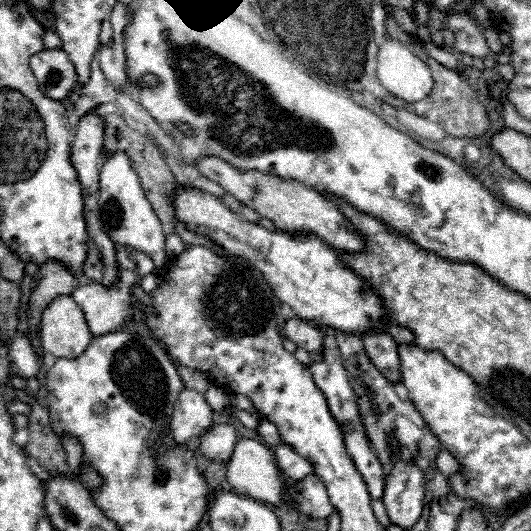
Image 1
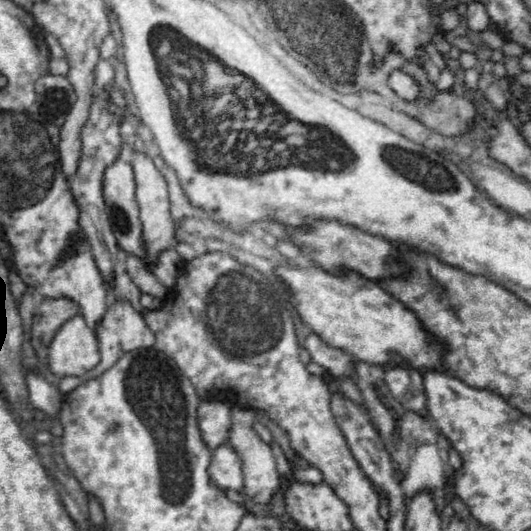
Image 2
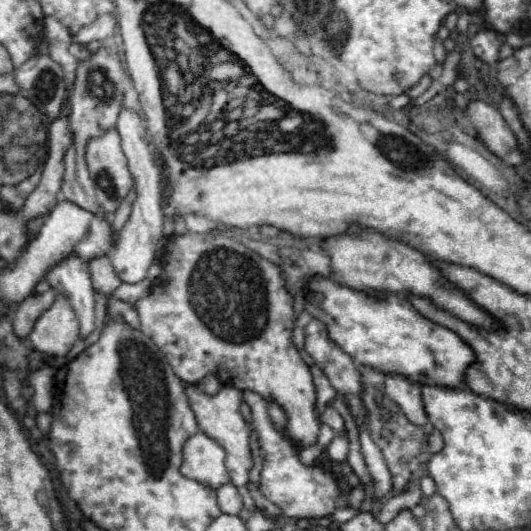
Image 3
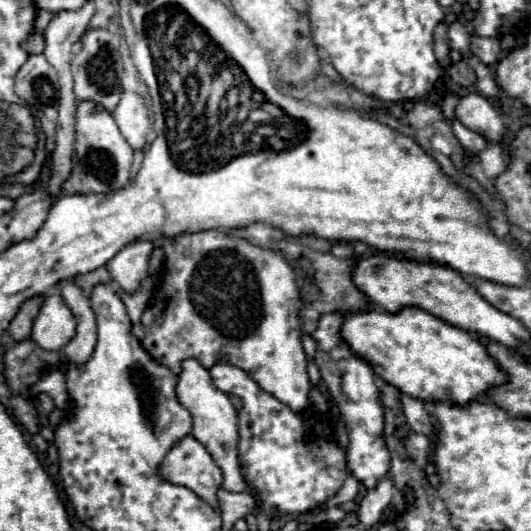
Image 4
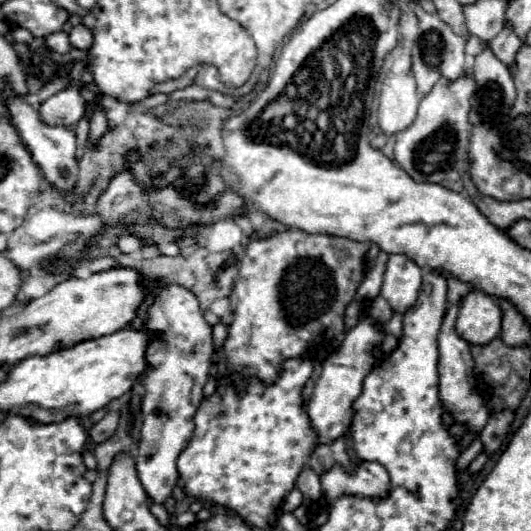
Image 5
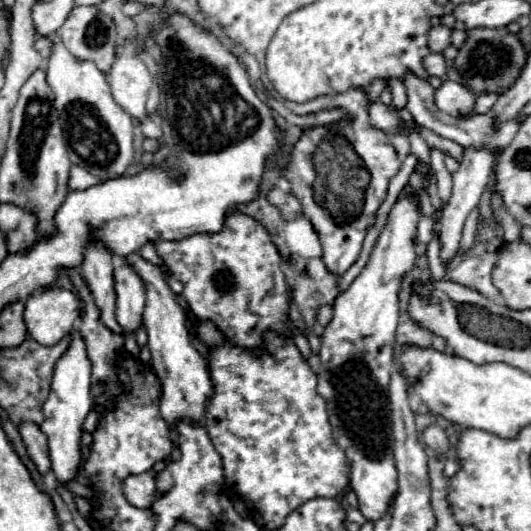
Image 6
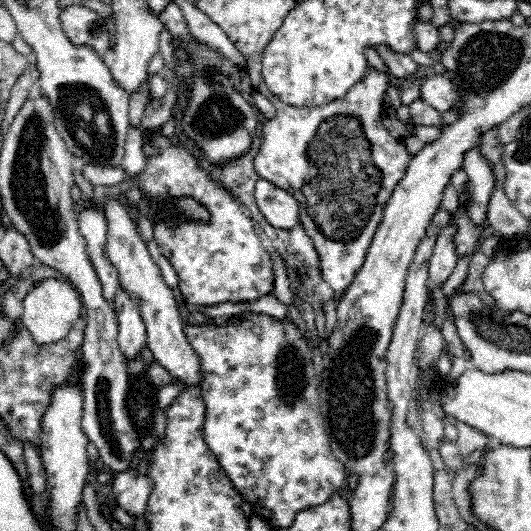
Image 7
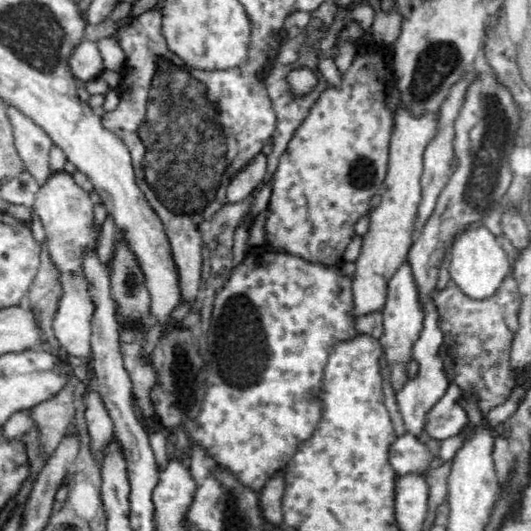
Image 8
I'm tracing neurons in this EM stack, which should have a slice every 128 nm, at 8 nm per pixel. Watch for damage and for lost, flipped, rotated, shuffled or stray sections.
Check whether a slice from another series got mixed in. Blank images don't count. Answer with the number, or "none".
none

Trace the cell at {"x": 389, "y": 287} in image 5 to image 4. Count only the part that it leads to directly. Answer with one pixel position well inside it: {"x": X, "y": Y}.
{"x": 127, "y": 269}

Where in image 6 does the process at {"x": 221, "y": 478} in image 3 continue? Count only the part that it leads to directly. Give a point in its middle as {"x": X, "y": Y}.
{"x": 141, "y": 490}

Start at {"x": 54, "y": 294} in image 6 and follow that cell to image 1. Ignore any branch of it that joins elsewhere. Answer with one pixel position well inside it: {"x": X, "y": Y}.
{"x": 65, "y": 334}

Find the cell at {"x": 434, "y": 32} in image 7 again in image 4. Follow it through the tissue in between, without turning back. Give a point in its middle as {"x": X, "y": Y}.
{"x": 460, "y": 40}

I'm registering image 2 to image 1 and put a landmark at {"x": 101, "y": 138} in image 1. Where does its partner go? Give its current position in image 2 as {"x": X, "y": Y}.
{"x": 108, "y": 158}

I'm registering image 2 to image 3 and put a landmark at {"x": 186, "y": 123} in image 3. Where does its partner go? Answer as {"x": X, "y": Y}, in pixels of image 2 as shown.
{"x": 192, "y": 140}

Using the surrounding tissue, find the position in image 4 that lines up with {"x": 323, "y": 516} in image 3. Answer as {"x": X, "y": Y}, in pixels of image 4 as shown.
{"x": 323, "y": 516}

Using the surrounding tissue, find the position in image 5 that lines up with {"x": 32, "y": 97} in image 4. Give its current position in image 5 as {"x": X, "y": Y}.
{"x": 498, "y": 97}

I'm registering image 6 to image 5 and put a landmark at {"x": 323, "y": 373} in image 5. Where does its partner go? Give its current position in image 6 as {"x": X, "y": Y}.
{"x": 207, "y": 373}

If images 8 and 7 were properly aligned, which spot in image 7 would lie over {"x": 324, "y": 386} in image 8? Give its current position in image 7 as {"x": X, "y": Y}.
{"x": 206, "y": 424}

